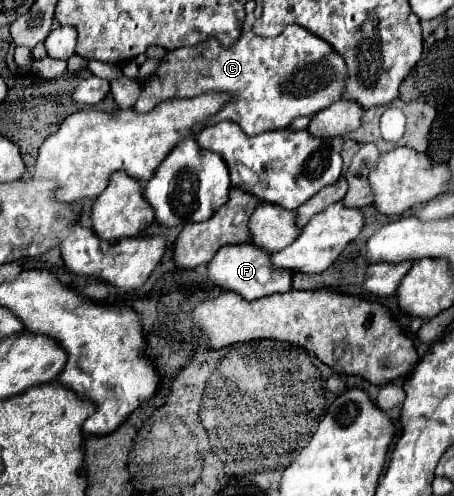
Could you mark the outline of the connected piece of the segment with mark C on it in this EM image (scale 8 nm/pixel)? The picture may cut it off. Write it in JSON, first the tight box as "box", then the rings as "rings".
{"box":[134,25,346,135],"rings":[[[290,25],[274,39],[246,31],[230,47],[222,47],[216,39],[208,39],[194,47],[170,51],[156,73],[142,83],[142,93],[134,109],[138,113],[148,113],[166,99],[188,99],[208,91],[226,91],[232,99],[208,121],[208,125],[230,119],[238,123],[246,135],[258,135],[272,129],[286,129],[296,117],[314,115],[340,101],[344,83],[346,63],[338,51],[304,27]]]}

